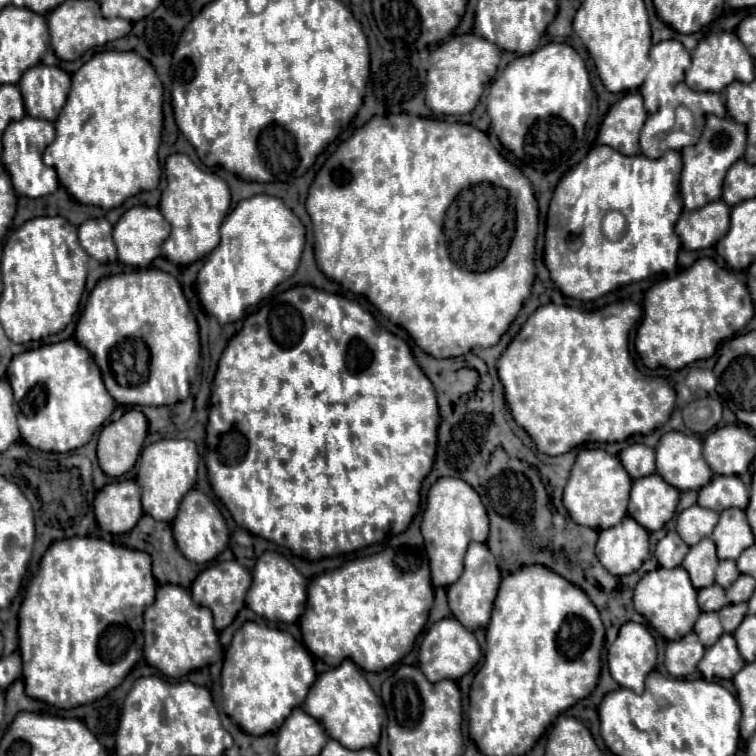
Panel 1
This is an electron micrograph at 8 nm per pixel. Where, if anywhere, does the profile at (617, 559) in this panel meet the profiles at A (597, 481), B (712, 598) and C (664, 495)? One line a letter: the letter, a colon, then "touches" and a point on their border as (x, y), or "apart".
A: touches (614, 524)
B: apart
C: touches (638, 523)

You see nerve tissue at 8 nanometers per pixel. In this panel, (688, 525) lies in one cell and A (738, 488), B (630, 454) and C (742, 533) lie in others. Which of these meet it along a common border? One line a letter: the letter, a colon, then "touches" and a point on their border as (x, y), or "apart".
A: touches (708, 508)
B: apart
C: touches (715, 525)

